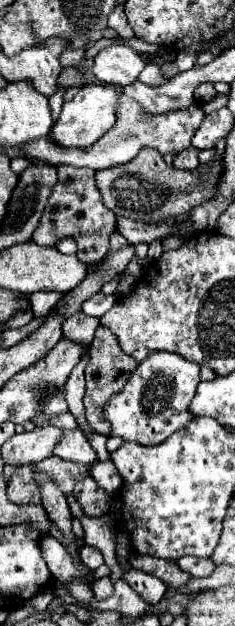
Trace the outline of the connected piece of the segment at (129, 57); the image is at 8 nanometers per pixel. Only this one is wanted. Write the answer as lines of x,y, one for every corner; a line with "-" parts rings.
112,44
98,52
92,72
100,84
114,84
124,88
138,80
138,74
144,66
146,60
140,58
136,50
124,44

